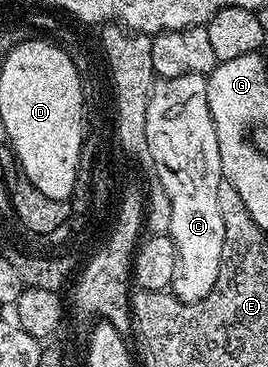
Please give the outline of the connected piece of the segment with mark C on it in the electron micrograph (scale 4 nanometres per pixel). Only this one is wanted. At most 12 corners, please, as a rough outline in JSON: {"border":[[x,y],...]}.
{"border":[[203,73],[157,80],[146,147],[166,195],[170,292],[206,299],[226,227]]}

